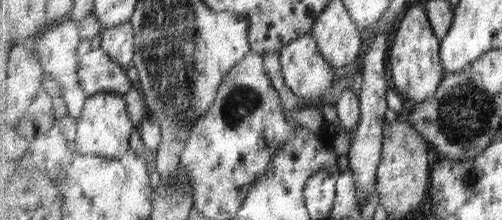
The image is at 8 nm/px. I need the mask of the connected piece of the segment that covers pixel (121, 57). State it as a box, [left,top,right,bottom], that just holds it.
[97,22,136,69]

